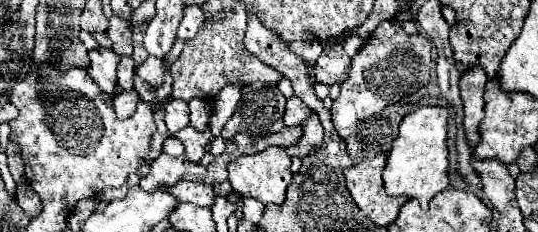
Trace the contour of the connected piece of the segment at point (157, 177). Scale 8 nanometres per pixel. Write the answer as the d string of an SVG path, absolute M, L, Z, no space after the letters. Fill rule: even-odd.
M164 152L151 163L151 174L147 178L141 178L139 186L143 190L155 190L162 184L173 185L179 182L184 175L202 176L206 168L187 160L185 154L173 157Z

